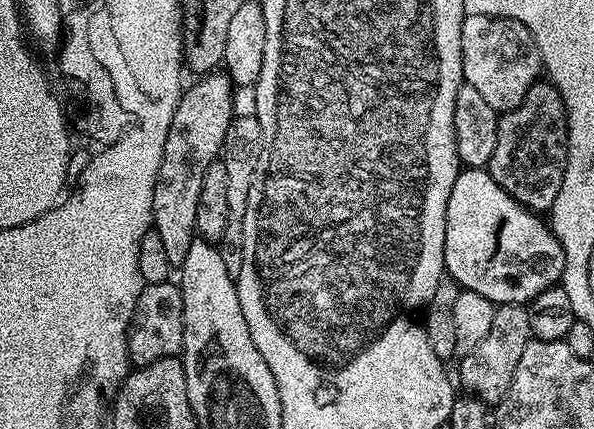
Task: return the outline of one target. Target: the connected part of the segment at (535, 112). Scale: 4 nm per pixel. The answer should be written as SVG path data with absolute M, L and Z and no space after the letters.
M538 81L527 89L527 97L515 109L500 112L499 138L487 168L489 175L515 201L538 213L553 208L563 185L569 156L569 118L559 89L548 81Z

